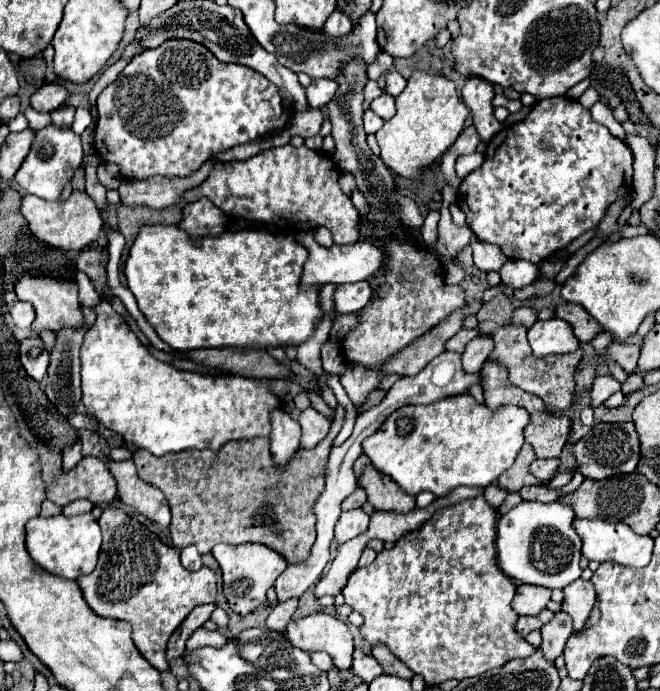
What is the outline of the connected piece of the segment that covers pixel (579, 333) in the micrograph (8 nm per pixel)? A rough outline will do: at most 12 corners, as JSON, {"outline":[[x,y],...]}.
{"outline":[[559,304],[555,316],[573,326],[579,342],[601,332],[599,324],[577,304]]}

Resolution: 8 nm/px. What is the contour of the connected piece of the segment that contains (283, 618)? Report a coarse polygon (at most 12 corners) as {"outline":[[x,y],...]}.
{"outline":[[297,598],[279,602],[267,618],[267,628],[285,632]]}

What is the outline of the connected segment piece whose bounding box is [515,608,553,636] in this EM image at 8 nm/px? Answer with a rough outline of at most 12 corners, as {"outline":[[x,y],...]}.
{"outline":[[545,608],[537,616],[519,616],[515,630],[527,636],[553,618]]}

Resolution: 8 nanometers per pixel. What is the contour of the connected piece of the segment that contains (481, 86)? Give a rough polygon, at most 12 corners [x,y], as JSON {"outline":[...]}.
{"outline":[[465,80],[461,96],[479,140],[501,128],[493,116],[493,84]]}

